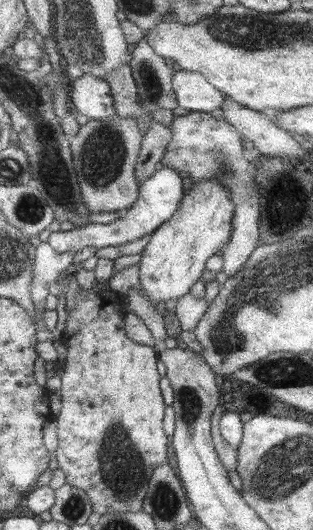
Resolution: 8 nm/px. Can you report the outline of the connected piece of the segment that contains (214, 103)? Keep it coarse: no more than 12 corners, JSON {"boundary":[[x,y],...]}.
{"boundary":[[178,70],[179,106],[217,113],[227,99],[199,72]]}

